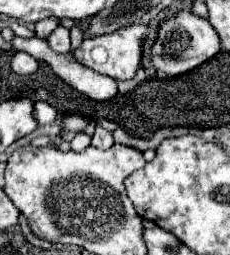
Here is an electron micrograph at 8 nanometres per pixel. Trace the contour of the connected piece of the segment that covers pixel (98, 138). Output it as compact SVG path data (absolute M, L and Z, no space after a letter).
M97 128L95 130L95 134L93 134L93 142L91 142L95 148L101 148L101 150L107 150L107 148L111 148L113 146L113 136L107 132L107 130L103 130L103 128Z

